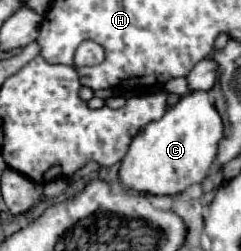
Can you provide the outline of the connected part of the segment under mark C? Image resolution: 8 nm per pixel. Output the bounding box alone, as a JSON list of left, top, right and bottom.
[118,91,222,195]

